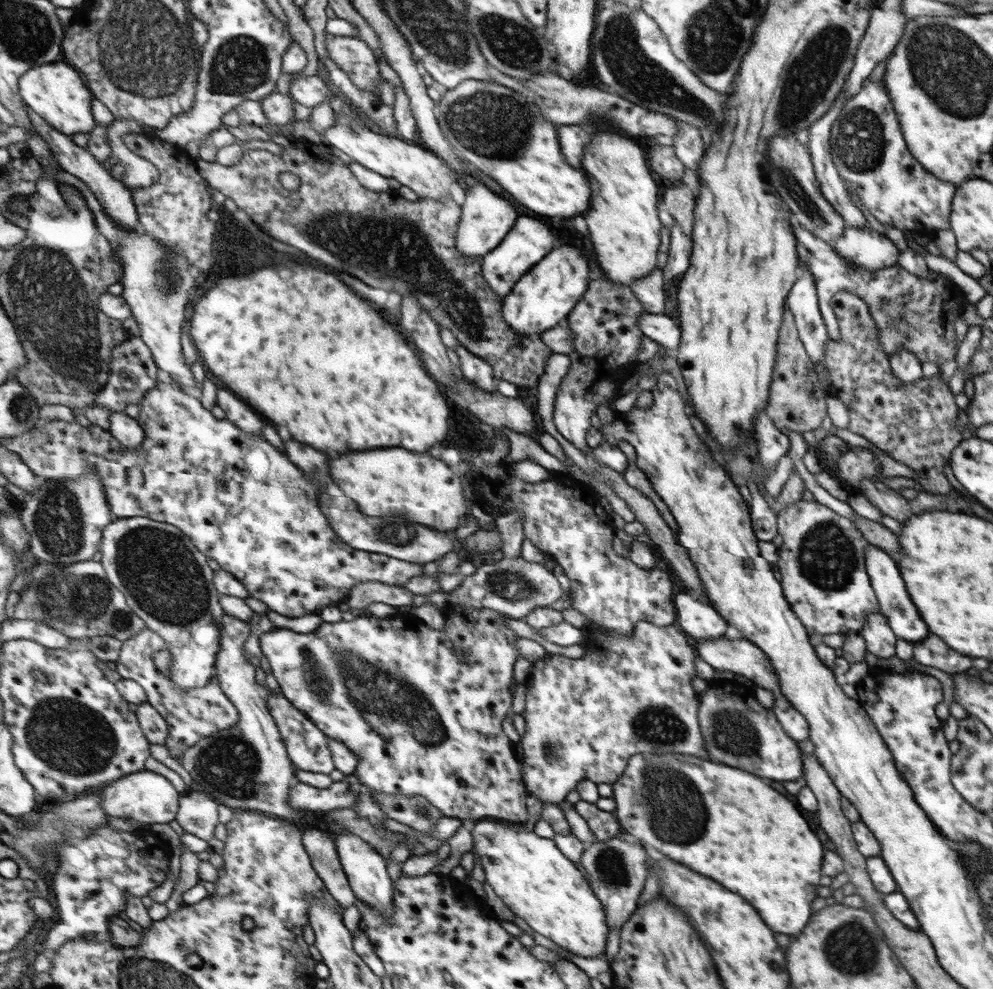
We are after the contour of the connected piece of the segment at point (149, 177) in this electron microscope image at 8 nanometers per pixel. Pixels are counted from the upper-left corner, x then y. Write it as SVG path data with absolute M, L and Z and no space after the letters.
M114 124L114 128L110 130L110 146L112 154L109 156L110 162L116 164L124 172L124 179L121 179L127 187L150 188L160 182L161 170L147 158L138 156L132 149L126 145L122 139L122 128L118 128Z

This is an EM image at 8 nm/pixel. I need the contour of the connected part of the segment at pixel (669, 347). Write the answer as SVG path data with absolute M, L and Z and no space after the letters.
M645 311L639 318L638 326L643 329L643 335L666 348L668 355L678 351L680 328L668 315L650 314Z

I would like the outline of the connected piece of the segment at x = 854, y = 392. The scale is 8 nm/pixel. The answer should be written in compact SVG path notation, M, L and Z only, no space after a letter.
M845 290L837 292L831 298L831 305L838 319L841 336L839 343L830 344L824 366L831 378L830 393L839 398L848 410L847 429L874 443L874 446L900 462L904 468L912 469L916 473L915 480L925 492L934 492L934 494L952 492L952 484L948 482L944 468L946 464L950 464L950 454L954 454L955 448L962 443L962 434L956 430L958 408L954 404L954 394L950 392L949 386L944 386L940 382L939 375L929 379L921 377L916 382L907 383L892 373L890 358L878 340L878 329L870 315L870 306L858 295Z

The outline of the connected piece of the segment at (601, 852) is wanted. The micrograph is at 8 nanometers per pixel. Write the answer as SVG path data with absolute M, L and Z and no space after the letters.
M616 837L600 841L583 849L580 864L590 875L588 882L606 910L608 928L621 930L623 924L637 909L636 900L644 890L644 882L648 876L646 863L646 849L640 843L625 842Z

